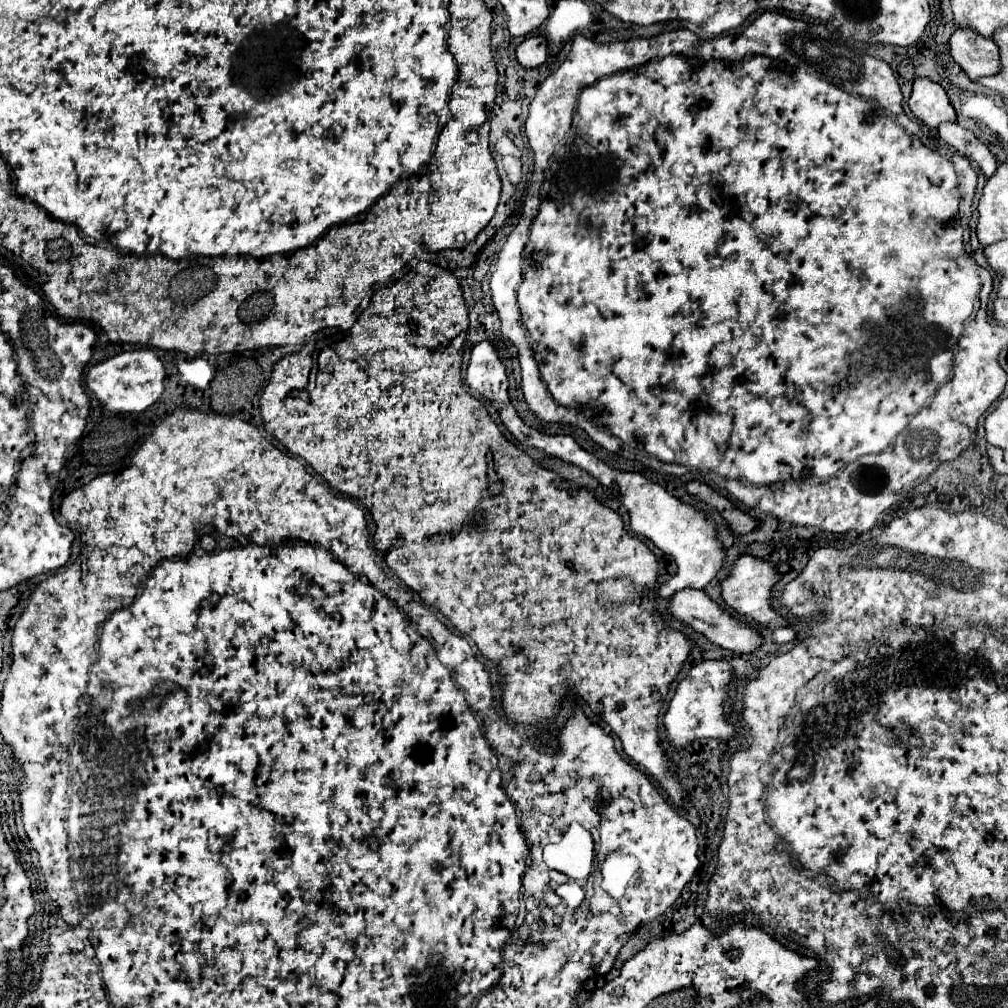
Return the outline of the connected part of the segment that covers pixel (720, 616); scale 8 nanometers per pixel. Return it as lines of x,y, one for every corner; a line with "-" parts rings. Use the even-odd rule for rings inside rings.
683,589
677,591
671,599
669,599
669,615
675,617
677,621
685,623
687,627
691,627
693,631
705,635
711,643
729,649
729,651
739,651
739,653
751,653
761,645
761,635
747,623
739,623
737,619
733,619
729,613
725,613
715,601
711,601
703,591
699,589

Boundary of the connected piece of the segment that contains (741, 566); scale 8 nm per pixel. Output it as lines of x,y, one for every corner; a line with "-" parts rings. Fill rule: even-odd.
741,555
729,569
729,575
725,577
725,581
721,581
721,599
727,603
727,607
731,607
733,611
737,611
741,617
751,619
753,623
761,623
761,625
771,625
771,623
783,623
783,617
777,615
769,603
769,595
771,595
771,587
779,581
779,573
765,561
751,557
751,555

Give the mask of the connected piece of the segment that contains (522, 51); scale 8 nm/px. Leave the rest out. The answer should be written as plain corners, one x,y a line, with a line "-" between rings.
527,37
523,43
517,45
515,53
521,67
525,69
537,67
547,59
547,41
545,37

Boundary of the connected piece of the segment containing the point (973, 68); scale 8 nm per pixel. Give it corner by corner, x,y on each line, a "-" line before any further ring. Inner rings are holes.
955,29
949,47
953,61
967,73
967,77
971,77
971,81
995,75
1001,67
997,45
971,29

